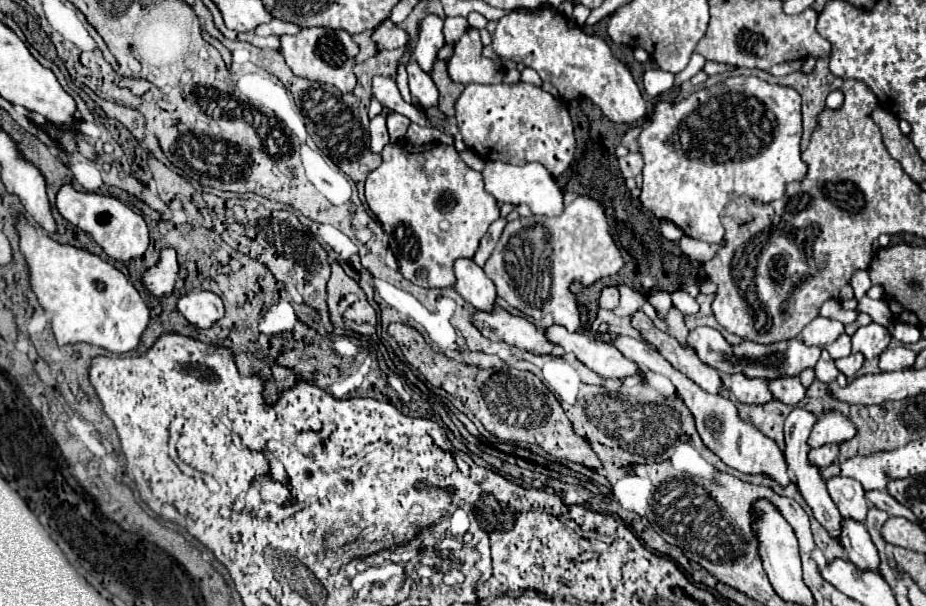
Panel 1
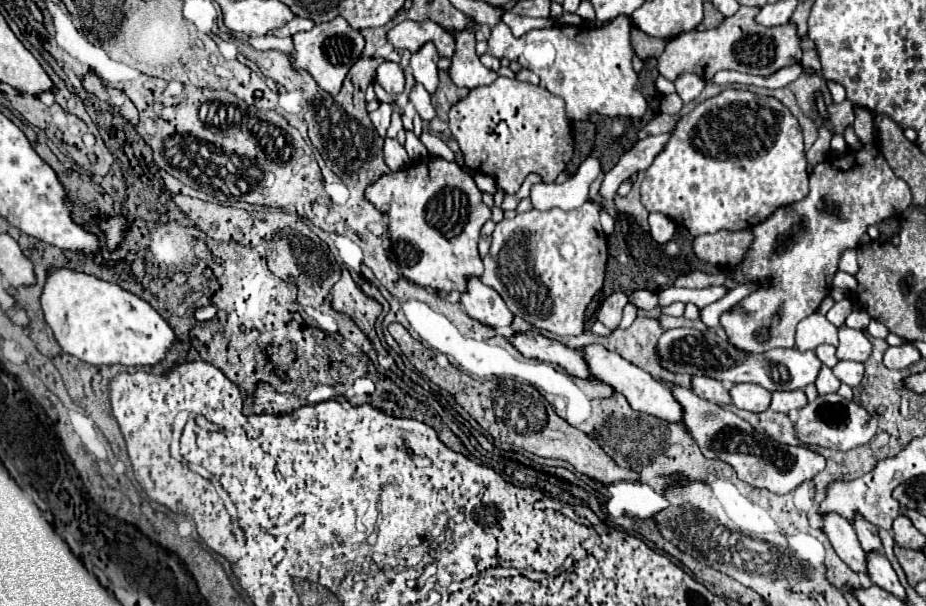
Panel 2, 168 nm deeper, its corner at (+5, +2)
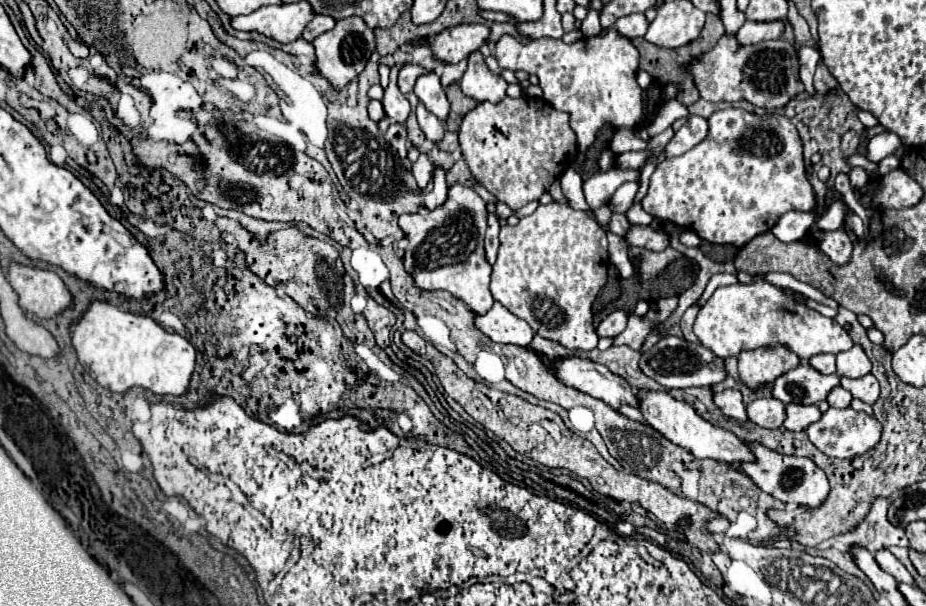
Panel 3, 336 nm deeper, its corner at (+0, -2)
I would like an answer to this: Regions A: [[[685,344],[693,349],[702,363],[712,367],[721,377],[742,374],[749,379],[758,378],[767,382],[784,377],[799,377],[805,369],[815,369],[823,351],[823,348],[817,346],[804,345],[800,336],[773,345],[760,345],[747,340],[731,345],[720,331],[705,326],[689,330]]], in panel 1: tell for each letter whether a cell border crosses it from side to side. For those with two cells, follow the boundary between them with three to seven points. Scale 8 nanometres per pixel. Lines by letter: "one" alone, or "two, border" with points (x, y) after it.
A: one

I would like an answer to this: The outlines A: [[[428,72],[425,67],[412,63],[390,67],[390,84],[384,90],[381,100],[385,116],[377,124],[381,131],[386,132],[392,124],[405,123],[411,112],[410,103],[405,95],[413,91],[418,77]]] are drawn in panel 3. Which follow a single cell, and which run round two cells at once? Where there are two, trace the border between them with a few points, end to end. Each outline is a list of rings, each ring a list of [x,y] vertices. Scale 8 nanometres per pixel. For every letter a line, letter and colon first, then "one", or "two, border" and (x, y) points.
A: two, border (403, 66), (397, 74), (396, 84), (404, 96)

